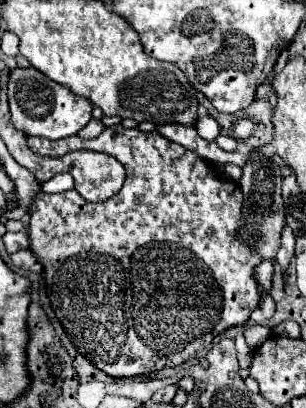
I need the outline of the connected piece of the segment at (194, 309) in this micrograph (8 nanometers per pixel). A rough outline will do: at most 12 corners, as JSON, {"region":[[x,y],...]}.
{"region":[[154,132],[28,138],[126,168],[38,194],[30,250],[114,378],[258,308],[242,190]]}

